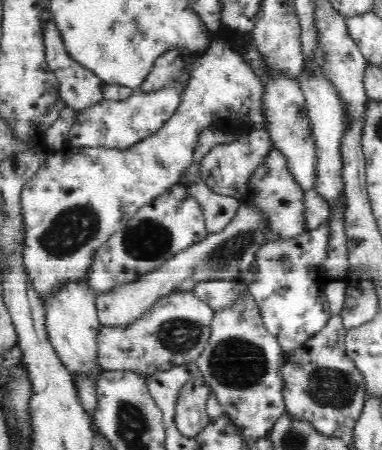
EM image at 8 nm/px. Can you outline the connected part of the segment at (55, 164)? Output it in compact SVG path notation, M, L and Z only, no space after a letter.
M216 40L197 57L190 81L182 91L181 103L175 114L156 133L130 145L129 149L78 148L69 146L69 153L53 150L44 163L26 182L21 191L21 216L25 229L23 265L31 287L44 300L49 300L58 287L64 287L87 277L95 253L110 236L127 223L146 204L179 183L186 170L193 165L198 135L211 127L230 135L248 133L264 127L263 85L254 71L245 63L243 55L226 40Z

